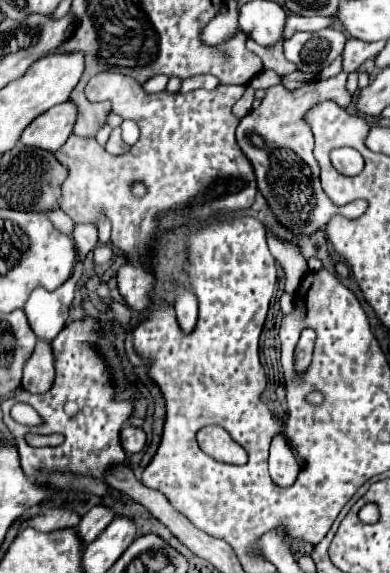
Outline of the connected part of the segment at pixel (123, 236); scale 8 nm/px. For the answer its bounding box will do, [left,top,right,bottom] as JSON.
[56,71,256,313]

